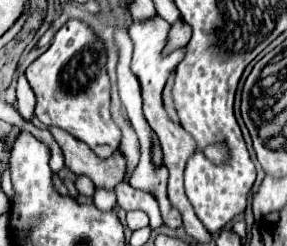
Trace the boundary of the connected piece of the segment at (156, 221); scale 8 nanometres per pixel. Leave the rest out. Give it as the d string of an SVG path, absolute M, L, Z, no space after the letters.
M120 182L114 191L118 206L126 211L141 209L148 214L151 229L158 228L163 224L158 203L151 194L134 189L127 182Z

